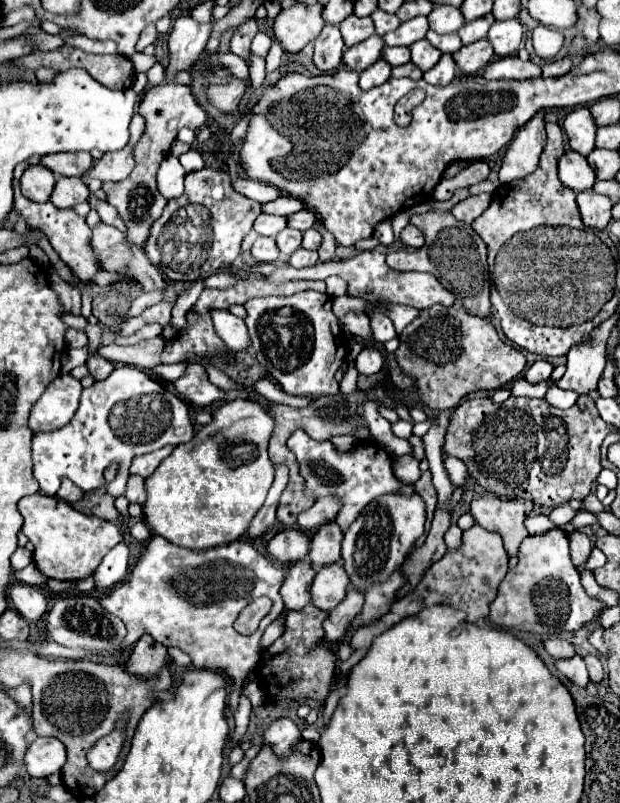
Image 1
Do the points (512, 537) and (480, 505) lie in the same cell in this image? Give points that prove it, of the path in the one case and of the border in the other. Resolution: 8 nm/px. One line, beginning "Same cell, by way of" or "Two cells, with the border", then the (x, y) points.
Same cell, by way of (493, 513)

